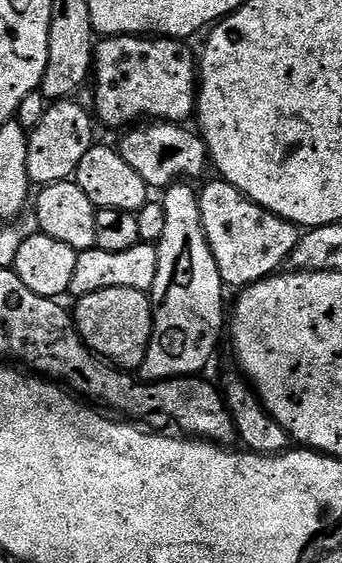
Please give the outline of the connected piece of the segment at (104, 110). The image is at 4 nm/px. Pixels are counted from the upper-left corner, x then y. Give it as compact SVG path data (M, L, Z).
M111 35L99 38L92 66L93 110L97 118L110 127L122 128L142 120L185 124L186 118L189 115L191 118L196 111L196 55L186 46L181 39L165 37Z

